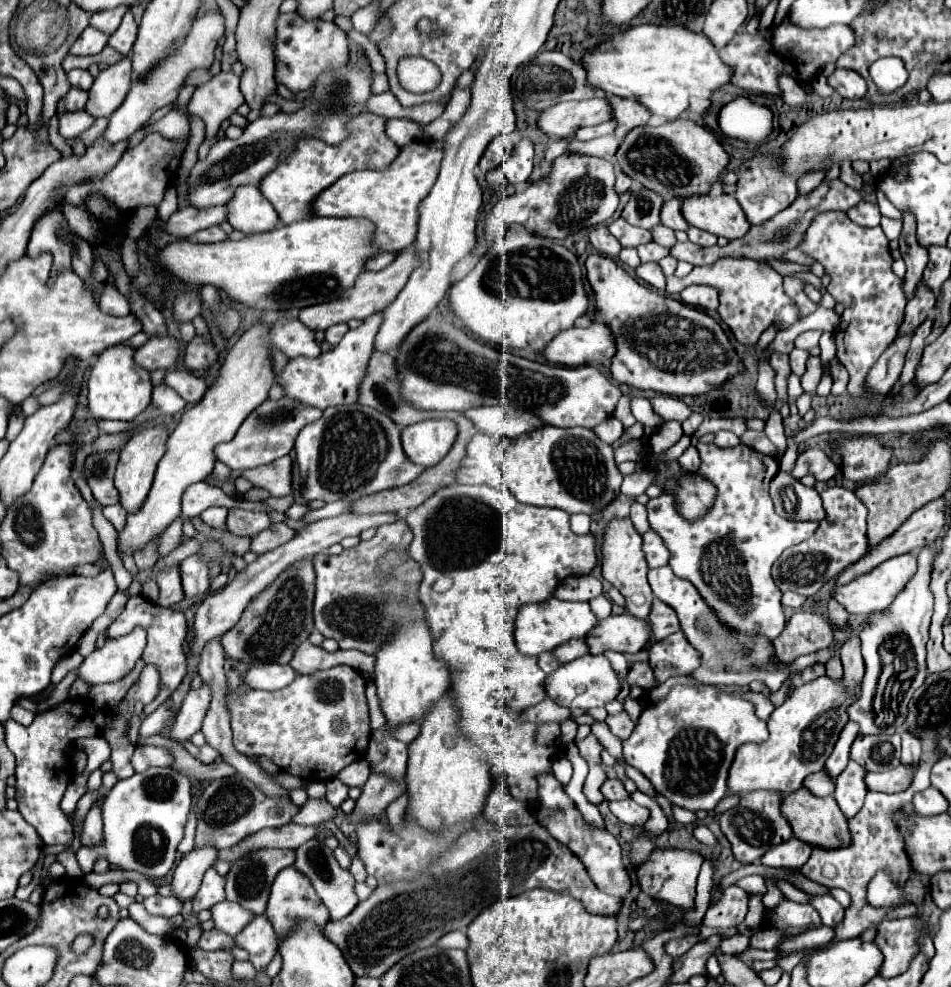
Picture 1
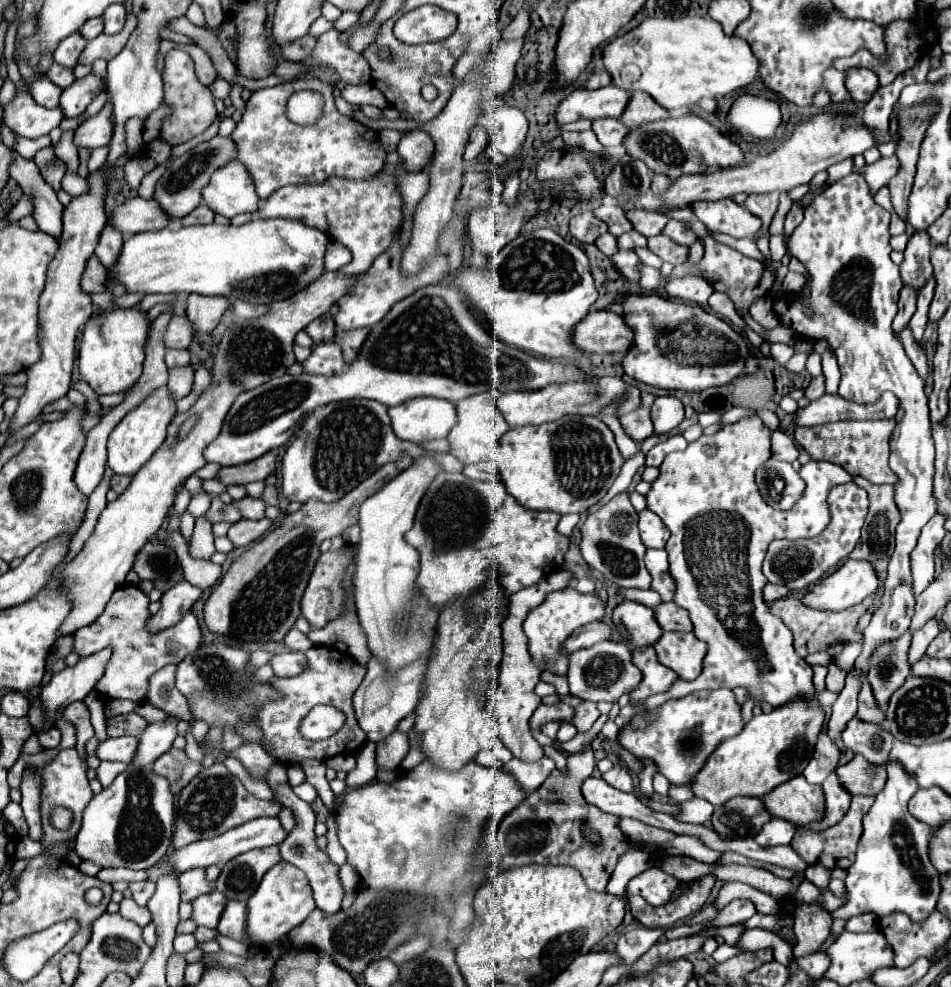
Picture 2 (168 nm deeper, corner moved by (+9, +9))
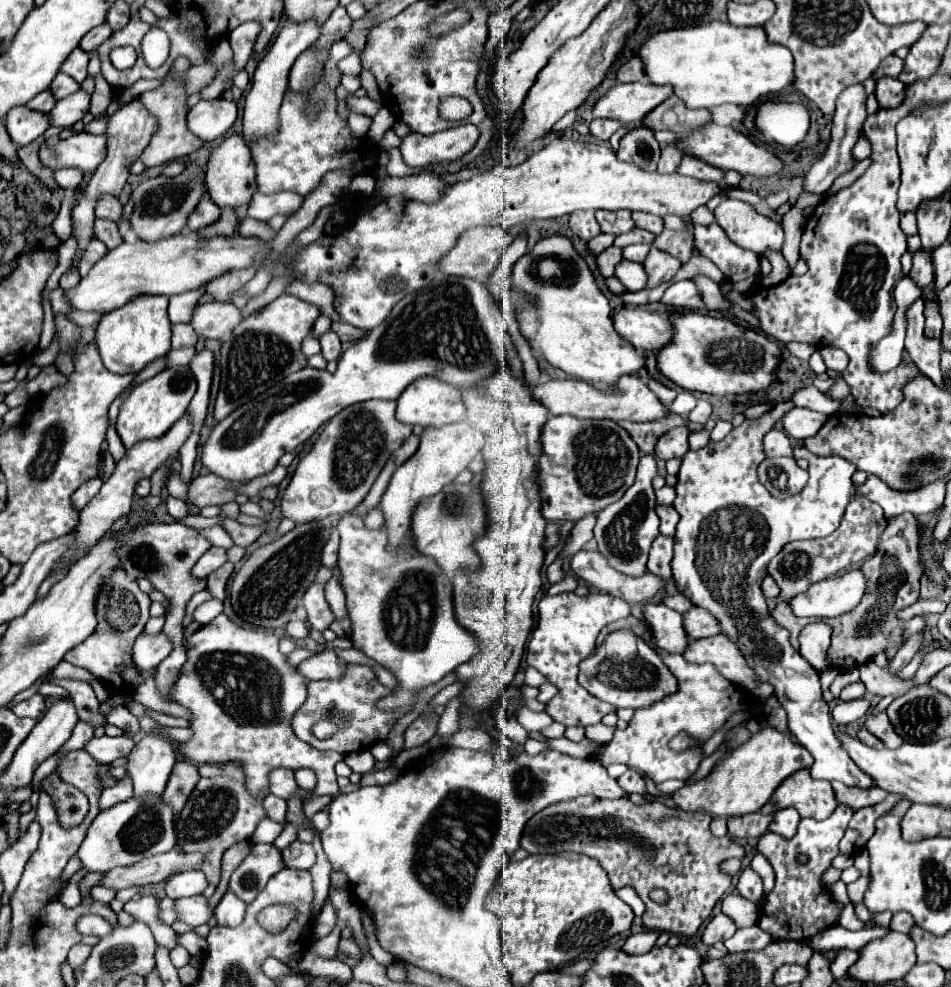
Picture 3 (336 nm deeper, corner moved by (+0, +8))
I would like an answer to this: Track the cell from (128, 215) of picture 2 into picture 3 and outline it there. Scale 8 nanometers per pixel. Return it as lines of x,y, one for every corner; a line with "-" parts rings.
101,194
97,198
97,204
95,204
95,216
97,218
109,218
113,222
117,222
121,218
121,212
123,212
123,206
119,204
119,200
111,194

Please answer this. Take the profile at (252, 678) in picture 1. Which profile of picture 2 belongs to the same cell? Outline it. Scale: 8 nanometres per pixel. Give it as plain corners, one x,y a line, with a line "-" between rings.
284,651
284,653
274,655
270,659
270,665
272,665
276,677
294,677
306,669
306,655
294,653
294,651

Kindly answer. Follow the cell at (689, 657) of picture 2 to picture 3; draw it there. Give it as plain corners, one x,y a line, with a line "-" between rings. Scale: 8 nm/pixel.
725,634
693,640
689,644
689,652
685,652
683,656
685,660
695,664
715,664
727,680
741,684
747,690
755,690
761,684
755,670
747,664
741,648
735,642
731,642

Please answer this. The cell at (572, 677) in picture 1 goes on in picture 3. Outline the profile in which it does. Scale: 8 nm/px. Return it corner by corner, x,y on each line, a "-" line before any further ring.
641,638
637,640
637,654
631,658
609,656
605,646
597,646
595,652
581,662
579,684
587,692
591,692
603,702
613,704
615,708
635,708
635,710
651,706
663,700
665,696
677,692
677,678
663,664
661,656
651,646
647,646

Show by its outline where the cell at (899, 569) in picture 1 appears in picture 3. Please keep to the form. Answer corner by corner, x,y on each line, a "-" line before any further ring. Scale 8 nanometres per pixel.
855,568
813,584
809,590
791,598
789,606
799,618
833,618
851,612
859,604
861,594
865,594
865,578
861,570

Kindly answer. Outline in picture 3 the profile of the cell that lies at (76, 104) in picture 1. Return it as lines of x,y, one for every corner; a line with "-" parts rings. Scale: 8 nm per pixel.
45,90
45,92
41,92
41,96
35,96
33,100
29,100
27,108
47,114
47,112
53,108
53,102
57,102
57,100
55,100
55,96
51,96
51,92
49,92
49,90

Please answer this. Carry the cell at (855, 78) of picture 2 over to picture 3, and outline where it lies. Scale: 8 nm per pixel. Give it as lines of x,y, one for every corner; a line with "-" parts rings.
879,78
877,80
877,100
881,108
897,108
905,100
907,86
897,78

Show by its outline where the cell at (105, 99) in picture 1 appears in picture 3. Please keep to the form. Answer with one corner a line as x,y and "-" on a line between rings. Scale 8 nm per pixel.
77,90
73,92
73,96
67,96
65,100
57,100
53,110
49,112
51,126
71,128
89,112
89,102
91,102
91,96
85,90

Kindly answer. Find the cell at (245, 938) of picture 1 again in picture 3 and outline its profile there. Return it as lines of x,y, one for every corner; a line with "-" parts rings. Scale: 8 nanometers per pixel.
227,890
227,894
221,898
221,902
215,908
215,918
219,926
237,926
245,916
245,908
247,904
241,902
241,898
237,898
231,890

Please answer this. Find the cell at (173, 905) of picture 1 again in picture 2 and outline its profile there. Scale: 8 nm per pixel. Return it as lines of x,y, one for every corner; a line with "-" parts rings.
142,881
142,883
130,883
130,891
132,891
132,897
140,903
140,905
146,905
150,895
156,891
156,883
154,881

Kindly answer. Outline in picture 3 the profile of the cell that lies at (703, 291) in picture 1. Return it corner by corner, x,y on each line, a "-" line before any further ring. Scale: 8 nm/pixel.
691,280
673,282
665,290
665,294
661,298
661,304
671,306
671,308
679,308
679,310
691,310
691,312
697,312
697,310
703,308
701,296
699,296
697,288
693,288

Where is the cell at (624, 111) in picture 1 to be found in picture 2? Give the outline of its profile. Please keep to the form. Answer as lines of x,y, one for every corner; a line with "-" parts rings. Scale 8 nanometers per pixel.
632,91
630,93
630,101
620,117
620,121
626,127
636,127
640,123
652,121
652,119
666,119
668,111
662,109
648,93
644,91

